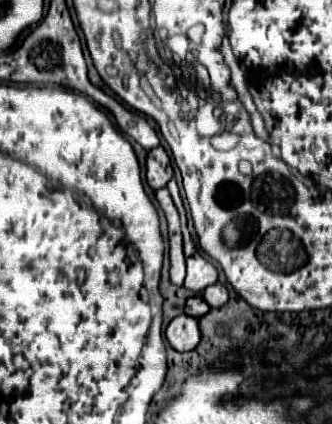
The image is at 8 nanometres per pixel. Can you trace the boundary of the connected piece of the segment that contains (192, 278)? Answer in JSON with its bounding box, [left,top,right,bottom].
[166,179,218,293]

